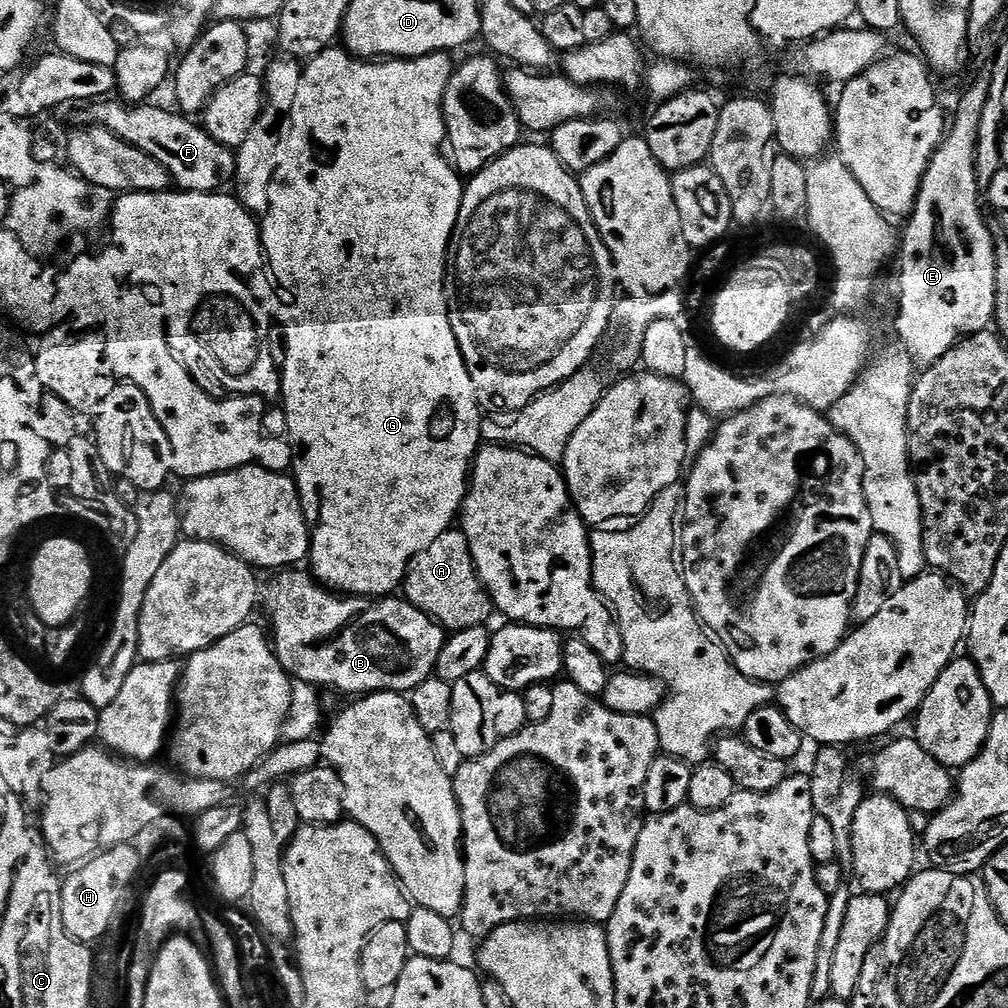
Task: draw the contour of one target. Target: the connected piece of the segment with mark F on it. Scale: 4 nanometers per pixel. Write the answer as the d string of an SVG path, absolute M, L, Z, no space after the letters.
M108 98L91 105L92 116L99 127L110 130L130 146L150 154L168 171L177 189L186 192L219 192L231 185L235 178L236 153L222 146L195 119L179 111L167 112L164 108L155 108L152 102L139 106Z

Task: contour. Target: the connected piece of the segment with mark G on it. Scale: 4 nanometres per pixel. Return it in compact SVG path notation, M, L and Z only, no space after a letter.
M333 46L307 61L300 74L298 95L294 97L290 114L292 140L288 140L284 160L280 160L276 184L272 184L272 212L268 212L268 224L259 221L266 267L279 291L281 288L292 299L282 322L286 362L282 367L280 387L288 423L286 439L292 446L290 472L312 533L310 572L323 587L357 598L393 595L403 585L408 567L418 553L426 550L438 534L453 527L455 520L452 519L455 516L457 519L464 507L472 461L482 447L481 401L452 329L450 296L446 291L452 232L456 228L458 210L464 197L461 173L456 171L445 153L444 156L440 153L440 144L442 148L446 140L444 91L454 71L450 57L448 52L431 52L428 56L384 58L373 62L351 55L343 47Z

